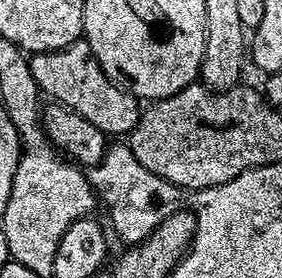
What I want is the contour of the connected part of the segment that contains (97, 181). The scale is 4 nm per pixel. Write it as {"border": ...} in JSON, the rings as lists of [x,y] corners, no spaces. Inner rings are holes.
{"border":[[[121,140],[108,145],[103,158],[86,171],[86,176],[95,190],[96,197],[102,205],[104,202],[109,210],[112,233],[115,232],[127,246],[135,245],[147,238],[157,224],[161,224],[162,220],[179,210],[190,210],[195,214],[200,214],[203,210],[203,206],[199,206],[199,198],[203,198],[203,190],[185,189],[149,172],[133,156],[130,145]]]}

